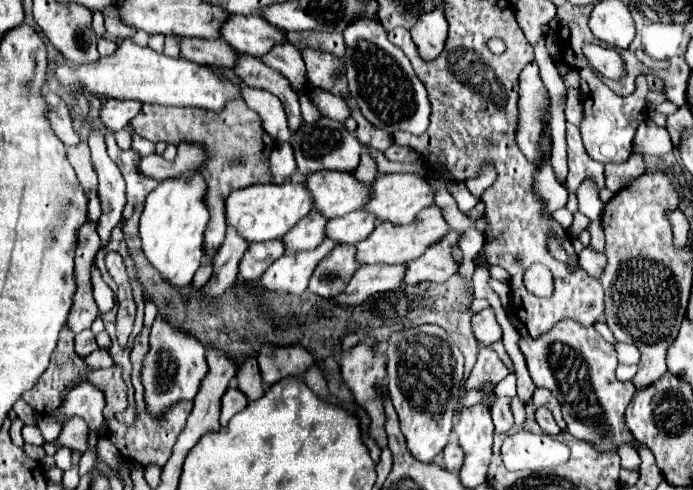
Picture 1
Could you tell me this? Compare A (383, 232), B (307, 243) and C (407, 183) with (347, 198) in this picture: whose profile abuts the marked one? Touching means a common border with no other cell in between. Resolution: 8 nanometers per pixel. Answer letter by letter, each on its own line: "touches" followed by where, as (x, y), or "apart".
A: apart
B: touches (320, 213)
C: touches (368, 197)

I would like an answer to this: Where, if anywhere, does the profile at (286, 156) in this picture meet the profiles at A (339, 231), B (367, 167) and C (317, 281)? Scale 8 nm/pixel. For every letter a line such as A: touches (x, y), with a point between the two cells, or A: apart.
A: apart
B: apart
C: apart

